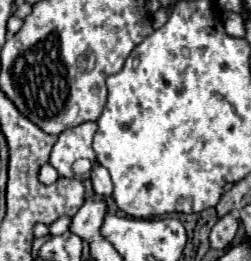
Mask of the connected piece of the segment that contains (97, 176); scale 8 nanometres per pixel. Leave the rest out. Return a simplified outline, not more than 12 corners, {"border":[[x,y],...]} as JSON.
{"border":[[92,166],[90,180],[98,196],[112,194],[108,170]]}

